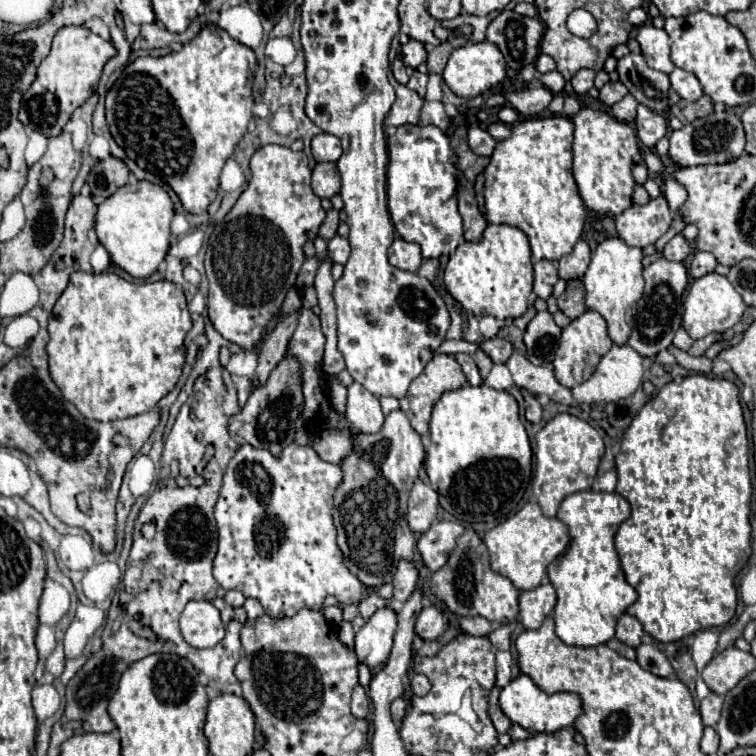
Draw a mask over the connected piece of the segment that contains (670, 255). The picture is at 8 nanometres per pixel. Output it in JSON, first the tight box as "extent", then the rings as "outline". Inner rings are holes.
{"extent":[664,234,690,262],"outline":[[[676,234],[664,248],[664,258],[668,260],[674,260],[674,262],[680,262],[684,260],[688,254],[690,254],[690,244],[686,242],[686,238],[682,234]]]}

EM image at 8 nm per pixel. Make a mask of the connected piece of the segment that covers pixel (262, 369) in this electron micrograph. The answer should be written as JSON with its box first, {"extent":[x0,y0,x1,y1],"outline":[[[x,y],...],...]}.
{"extent":[254,312,298,386],"outline":[[[290,312],[288,316],[284,316],[274,330],[268,334],[268,338],[264,340],[264,344],[260,346],[258,352],[258,368],[254,374],[254,382],[258,382],[260,386],[268,380],[272,368],[282,360],[282,356],[288,350],[288,342],[296,330],[298,324],[298,312]]]}

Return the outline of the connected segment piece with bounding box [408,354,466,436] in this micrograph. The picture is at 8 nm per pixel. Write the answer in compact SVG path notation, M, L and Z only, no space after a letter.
M436 354L426 364L422 374L412 380L408 388L408 400L410 400L408 418L412 428L422 436L428 434L432 406L446 390L456 390L462 388L464 384L466 376L456 358L448 354Z

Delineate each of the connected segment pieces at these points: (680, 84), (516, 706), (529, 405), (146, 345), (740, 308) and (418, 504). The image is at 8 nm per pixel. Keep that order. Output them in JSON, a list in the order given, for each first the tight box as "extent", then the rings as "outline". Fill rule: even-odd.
[{"extent":[670,68,704,102],"outline":[[[674,68],[670,74],[670,86],[678,92],[680,98],[688,100],[688,102],[696,102],[704,92],[702,86],[698,82],[698,78],[682,68]]]},{"extent":[500,674,582,732],"outline":[[[520,674],[516,680],[512,680],[500,694],[500,708],[502,712],[514,722],[526,728],[528,732],[558,732],[562,728],[574,726],[576,718],[582,712],[582,700],[574,692],[558,692],[558,694],[546,694],[542,692],[528,676]]]},{"extent":[524,392,542,424],"outline":[[[524,392],[524,400],[526,400],[526,420],[538,424],[542,420],[542,406],[538,404],[536,396],[530,392]]]},{"extent":[46,272,192,422],"outline":[[[74,272],[48,320],[50,342],[46,350],[50,356],[50,376],[62,396],[90,420],[110,422],[150,412],[176,386],[182,374],[184,336],[190,328],[192,320],[186,296],[168,280],[136,284],[110,272]]]},{"extent":[682,272,746,340],"outline":[[[712,272],[690,284],[690,288],[686,292],[686,300],[684,300],[682,326],[694,340],[698,340],[712,332],[730,330],[742,318],[744,310],[746,310],[746,304],[742,300],[742,296],[734,290],[734,286],[728,282],[728,278]]]},{"extent":[406,480,438,534],"outline":[[[416,480],[410,492],[408,514],[406,514],[410,530],[414,534],[426,532],[436,520],[436,510],[438,510],[438,494],[422,480]]]}]

